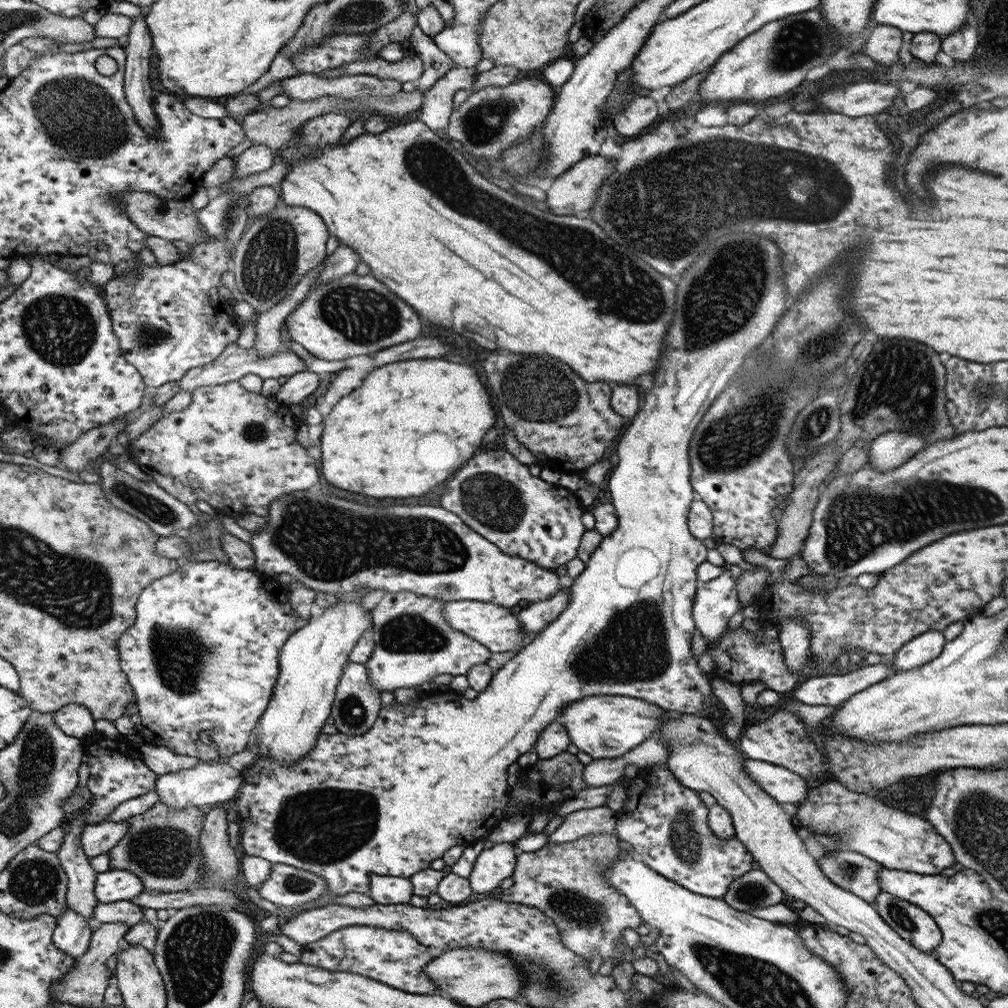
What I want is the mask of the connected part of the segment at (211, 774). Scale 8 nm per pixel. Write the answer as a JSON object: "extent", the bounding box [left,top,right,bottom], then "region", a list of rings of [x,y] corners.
{"extent":[155,757,243,809],"region":[[[204,757],[192,768],[158,775],[155,791],[158,793],[160,801],[166,805],[172,805],[176,809],[186,809],[190,806],[208,808],[218,803],[231,803],[243,784],[240,779],[241,772],[230,766],[227,759],[212,760]]]}

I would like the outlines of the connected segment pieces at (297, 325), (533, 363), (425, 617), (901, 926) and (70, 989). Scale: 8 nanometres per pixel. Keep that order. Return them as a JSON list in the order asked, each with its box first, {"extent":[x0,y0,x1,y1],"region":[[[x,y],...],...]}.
[{"extent":[285,272,422,360],"region":[[[355,272],[314,287],[286,317],[285,324],[294,341],[326,360],[371,355],[422,334],[420,318],[408,303],[374,275],[360,276]]]},{"extent":[482,350,624,474],"region":[[[500,350],[482,360],[482,374],[504,424],[514,426],[510,430],[515,438],[535,455],[542,468],[581,474],[606,454],[624,426],[624,417],[612,409],[612,385],[588,382],[558,358]]]},{"extent":[368,592,492,692],"region":[[[388,592],[373,612],[370,634],[375,643],[368,664],[368,678],[376,690],[395,692],[432,681],[438,674],[466,676],[474,665],[484,664],[492,653],[445,620],[445,602],[414,592]]]},{"extent":[873,892,942,953],"region":[[[880,892],[873,903],[882,920],[920,952],[933,953],[942,942],[942,931],[928,912],[916,904]]]},{"extent":[50,922,130,1007],"region":[[[124,922],[98,924],[90,937],[88,952],[74,961],[74,967],[70,971],[66,971],[66,975],[62,975],[62,978],[58,979],[54,985],[50,985],[50,994],[54,994],[54,998],[60,1000],[60,1003],[66,1002],[76,1006],[87,1005],[90,1007],[104,1005],[104,995],[111,977],[111,971],[106,967],[106,960],[117,954],[123,947],[123,938],[128,933],[128,929],[130,926],[126,926]]]}]

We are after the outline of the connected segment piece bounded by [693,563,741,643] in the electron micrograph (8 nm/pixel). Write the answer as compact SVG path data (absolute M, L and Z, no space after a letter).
M725 563L719 578L706 583L704 588L695 592L693 620L704 639L708 643L714 643L725 634L724 630L727 630L732 616L740 611L735 580Z

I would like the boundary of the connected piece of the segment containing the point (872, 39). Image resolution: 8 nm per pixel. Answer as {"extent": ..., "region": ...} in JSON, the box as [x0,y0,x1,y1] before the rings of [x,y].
{"extent":[862,25,902,66],"region":[[[876,25],[862,51],[878,66],[891,66],[899,60],[902,30],[895,26]]]}

